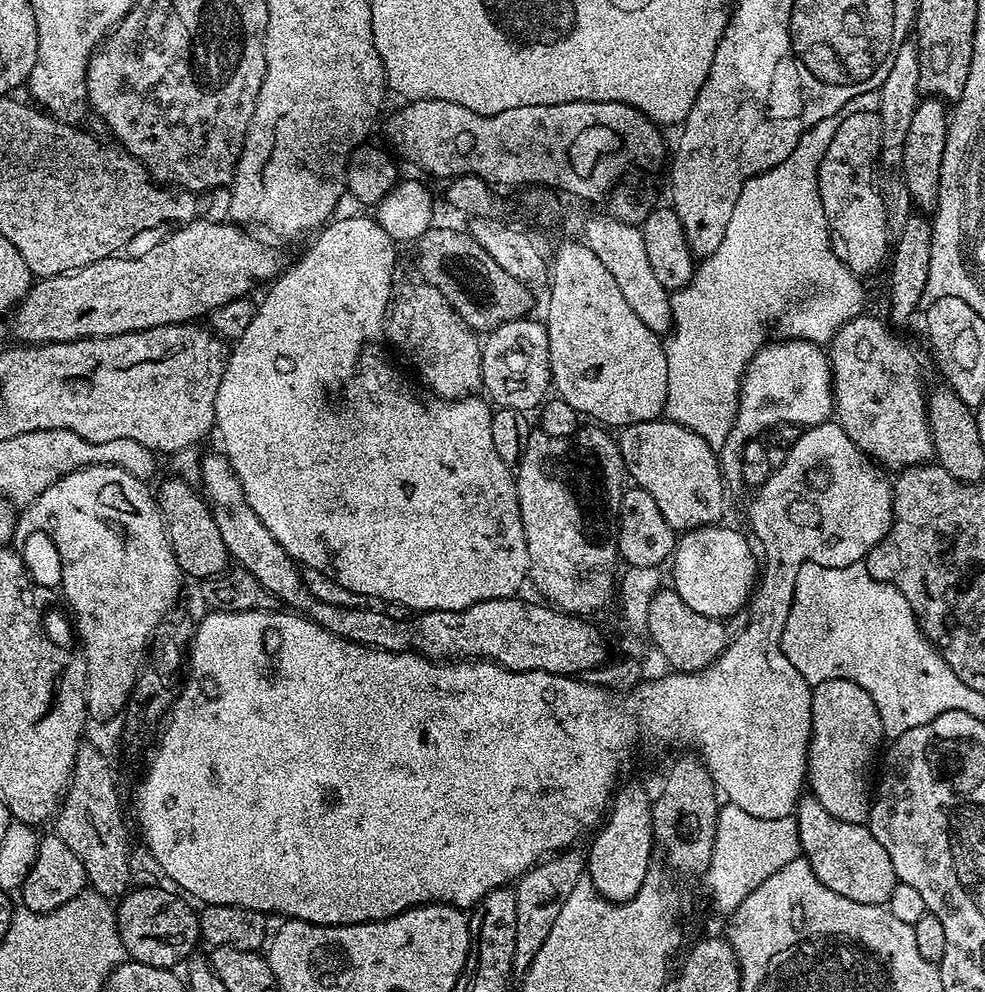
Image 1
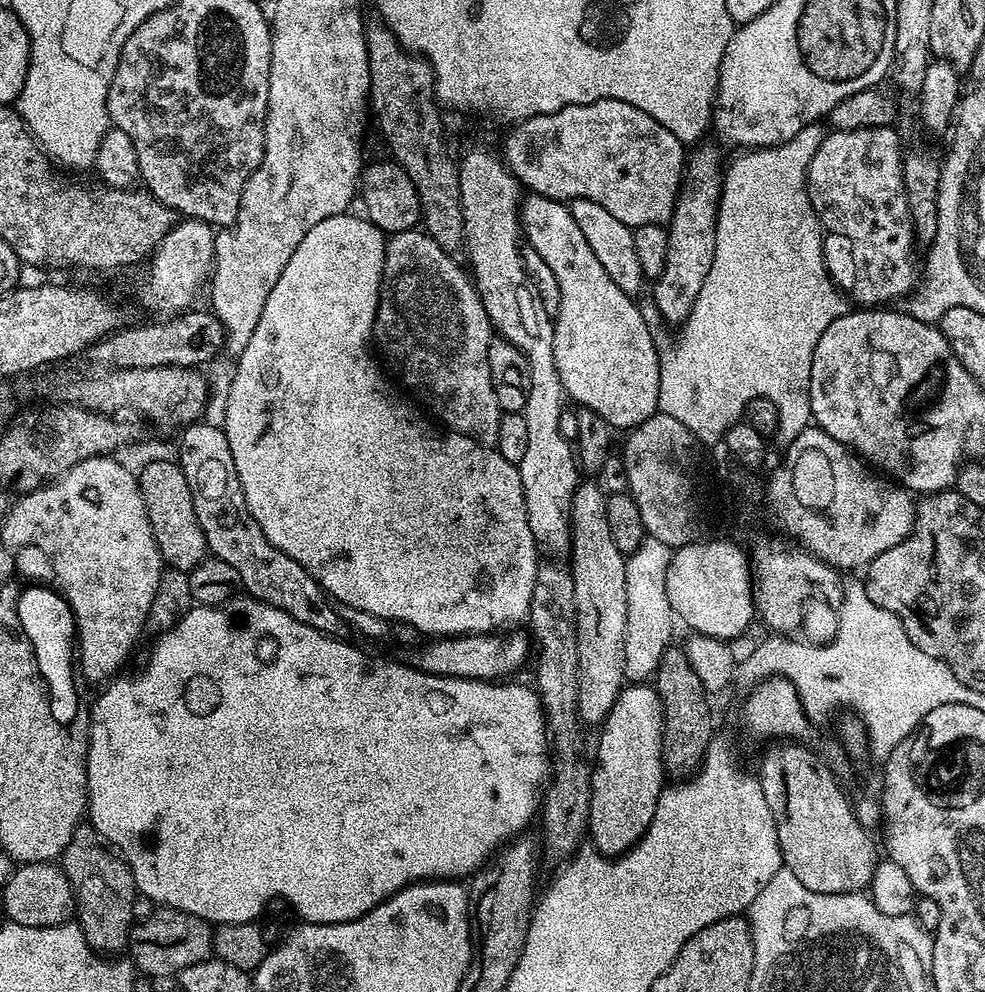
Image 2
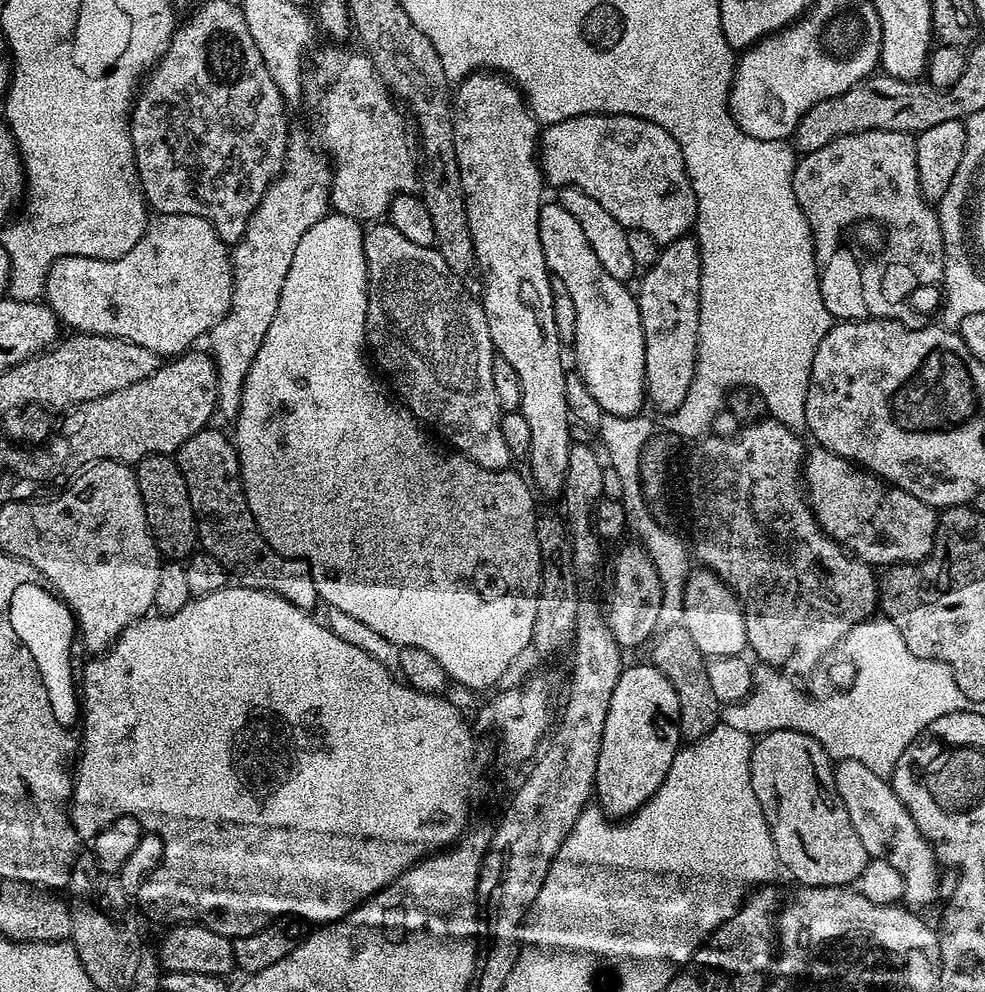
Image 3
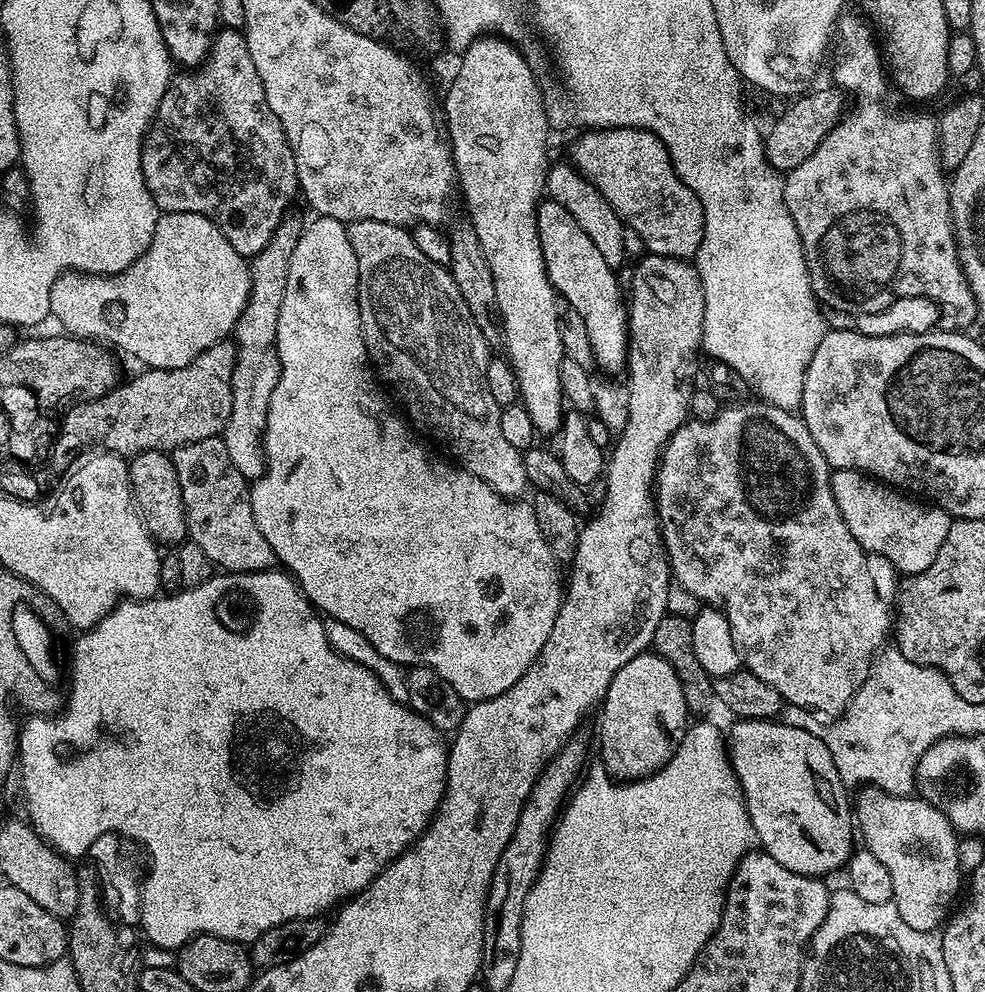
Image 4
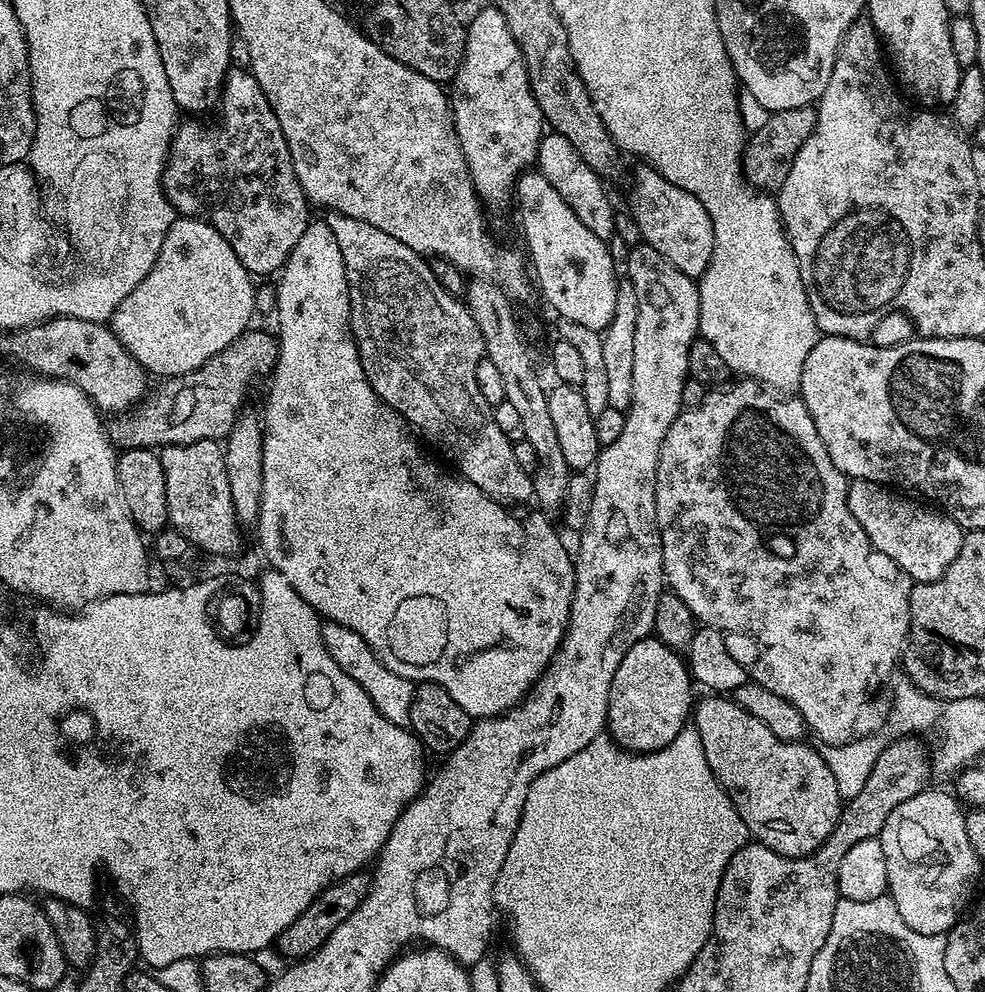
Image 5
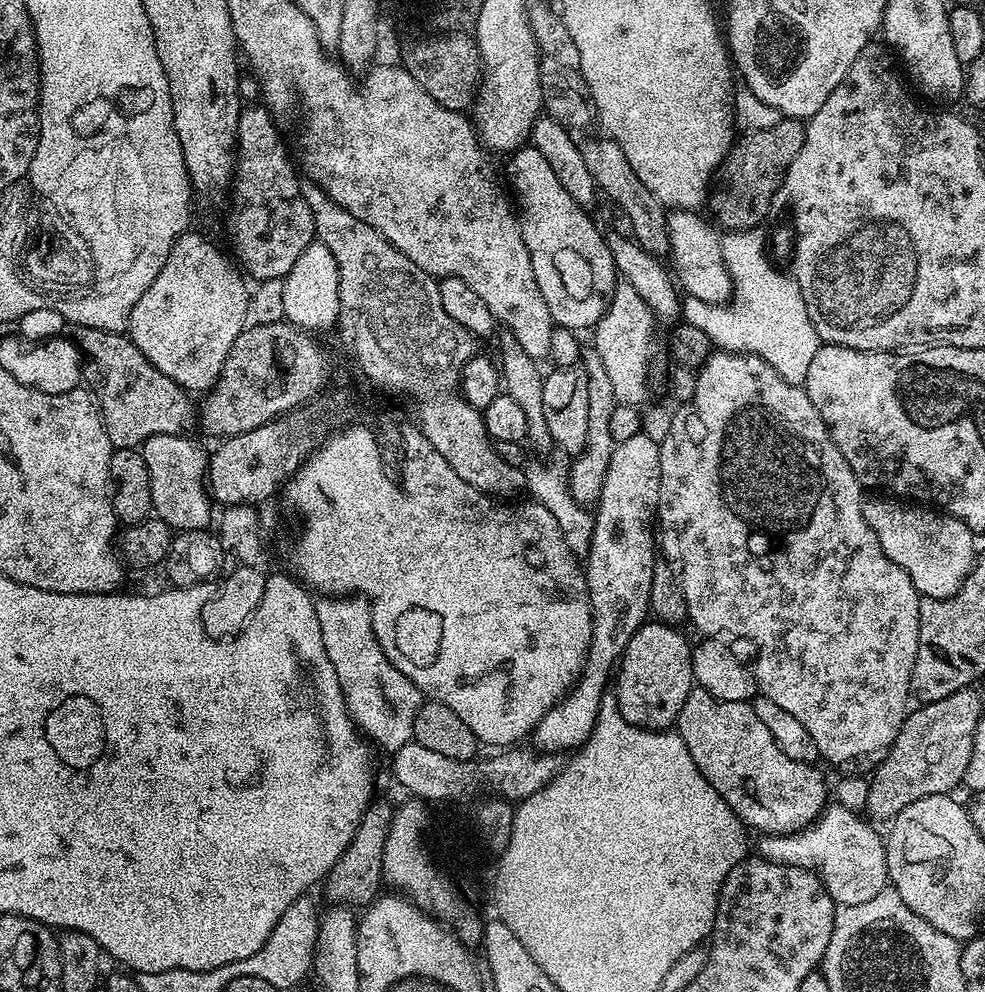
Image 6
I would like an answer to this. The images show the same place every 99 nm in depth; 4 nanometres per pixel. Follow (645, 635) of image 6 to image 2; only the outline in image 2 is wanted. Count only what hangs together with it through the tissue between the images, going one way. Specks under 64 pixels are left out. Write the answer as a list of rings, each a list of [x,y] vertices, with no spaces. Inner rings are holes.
[[[629,683],[614,702],[599,729],[600,741],[596,744],[596,760],[592,769],[592,793],[589,802],[587,835],[592,836],[591,847],[615,858],[633,848],[646,834],[658,806],[658,798],[666,787],[666,773],[662,758],[664,741],[664,701],[651,683]]]

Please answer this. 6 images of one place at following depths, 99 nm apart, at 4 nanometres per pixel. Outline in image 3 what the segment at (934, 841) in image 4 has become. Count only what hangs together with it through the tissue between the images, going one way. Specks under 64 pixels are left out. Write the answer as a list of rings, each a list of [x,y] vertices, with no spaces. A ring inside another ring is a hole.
[[[853,760],[835,761],[832,773],[834,786],[838,786],[838,794],[842,794],[842,802],[846,805],[846,814],[850,814],[850,826],[854,826],[869,857],[890,862],[890,866],[902,874],[903,903],[912,910],[924,910],[920,908],[934,903],[936,891],[940,888],[941,872],[936,855],[928,839],[918,830],[914,818],[910,818],[910,810],[906,810],[898,794],[894,794],[891,783],[874,774],[874,770],[862,766],[862,762]]]

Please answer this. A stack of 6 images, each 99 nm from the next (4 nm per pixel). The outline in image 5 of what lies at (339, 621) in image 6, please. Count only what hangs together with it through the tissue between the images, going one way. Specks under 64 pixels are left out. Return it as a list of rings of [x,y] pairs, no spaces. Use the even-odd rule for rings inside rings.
[[[324,622],[321,623],[320,633],[330,658],[334,658],[334,662],[338,662],[338,666],[342,666],[342,670],[346,670],[346,674],[350,674],[350,678],[354,678],[358,686],[362,686],[362,690],[366,690],[370,702],[374,702],[378,711],[390,722],[407,725],[414,689],[413,681],[402,678],[394,674],[394,670],[387,668],[374,654],[374,650],[370,650],[364,639],[354,634],[354,630],[341,624]]]

